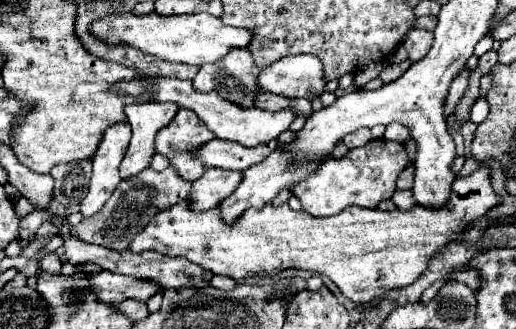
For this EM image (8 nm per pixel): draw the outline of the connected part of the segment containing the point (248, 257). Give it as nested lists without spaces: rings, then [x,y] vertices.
[[[478,168],[470,176],[456,178],[452,184],[450,198],[444,206],[440,208],[426,208],[416,204],[412,210],[392,210],[392,212],[382,212],[378,208],[358,208],[358,206],[348,206],[342,212],[326,218],[312,216],[304,210],[294,212],[288,204],[282,206],[272,206],[268,204],[262,210],[246,210],[234,224],[222,222],[220,208],[212,210],[192,210],[190,202],[178,202],[168,210],[158,212],[146,228],[136,234],[130,242],[130,252],[142,254],[146,250],[160,252],[164,256],[180,256],[186,258],[212,274],[224,274],[234,280],[244,280],[248,276],[266,276],[266,274],[276,274],[286,268],[300,268],[300,270],[314,270],[326,274],[338,288],[340,292],[350,298],[352,302],[368,302],[376,296],[380,296],[384,290],[392,288],[402,288],[412,284],[424,270],[428,260],[442,248],[446,242],[458,238],[458,232],[462,232],[466,226],[470,226],[476,218],[484,216],[492,206],[498,204],[498,194],[494,192],[490,178],[488,178],[488,168]]]

